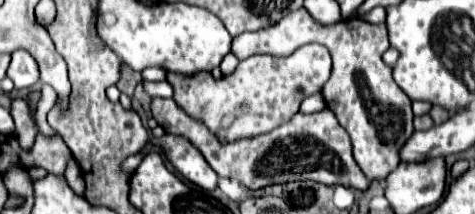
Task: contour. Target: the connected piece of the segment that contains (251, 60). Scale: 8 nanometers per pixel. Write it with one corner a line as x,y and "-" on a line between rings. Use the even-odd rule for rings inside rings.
317,43
298,47
290,57
252,55
240,61
232,75
222,75
220,79
214,79
208,71
200,71
196,75
166,73
166,81
174,89
172,99
178,107
182,107
192,119
206,125
222,143
262,135
286,123
300,111
302,99
322,91
328,77
330,53

